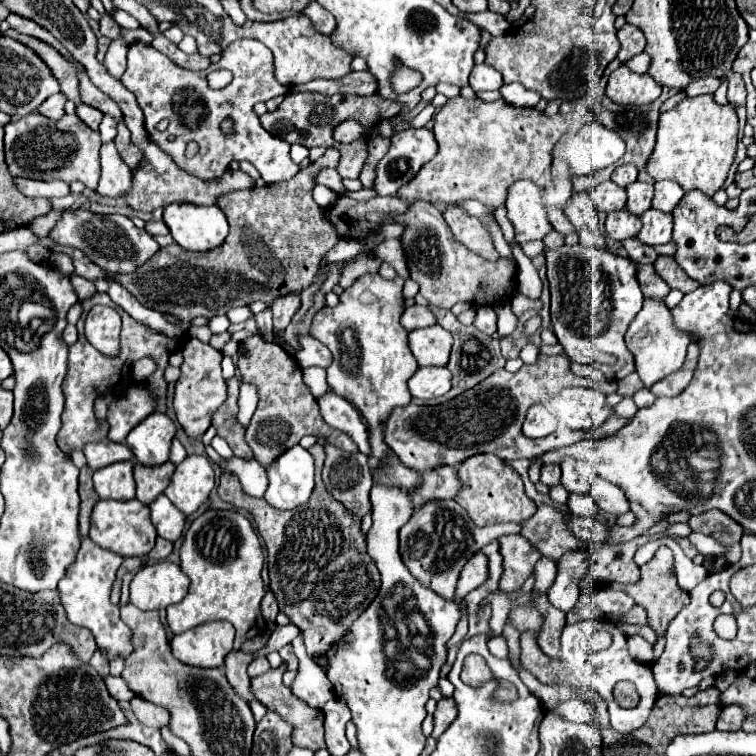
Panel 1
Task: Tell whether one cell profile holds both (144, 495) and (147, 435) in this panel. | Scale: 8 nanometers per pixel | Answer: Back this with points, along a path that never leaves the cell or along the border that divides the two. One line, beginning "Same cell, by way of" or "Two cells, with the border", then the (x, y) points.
Two cells, with the border (134, 462), (146, 466), (161, 466), (162, 464), (165, 464), (169, 461)

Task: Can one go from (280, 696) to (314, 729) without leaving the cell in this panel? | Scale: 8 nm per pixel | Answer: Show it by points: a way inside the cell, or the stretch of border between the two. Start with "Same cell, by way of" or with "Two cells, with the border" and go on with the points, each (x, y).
Same cell, by way of (307, 719)

